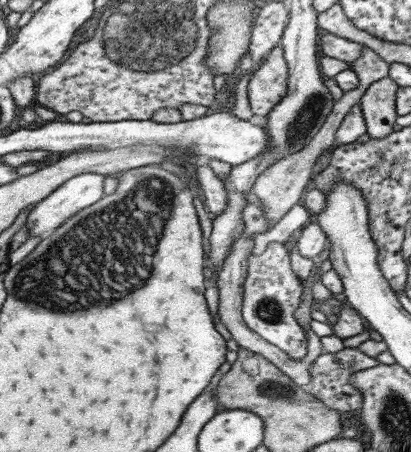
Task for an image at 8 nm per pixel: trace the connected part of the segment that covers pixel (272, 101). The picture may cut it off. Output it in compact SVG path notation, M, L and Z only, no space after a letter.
M277 45L252 74L249 83L249 99L253 113L265 120L279 104L288 90L288 65L284 60L282 46Z

